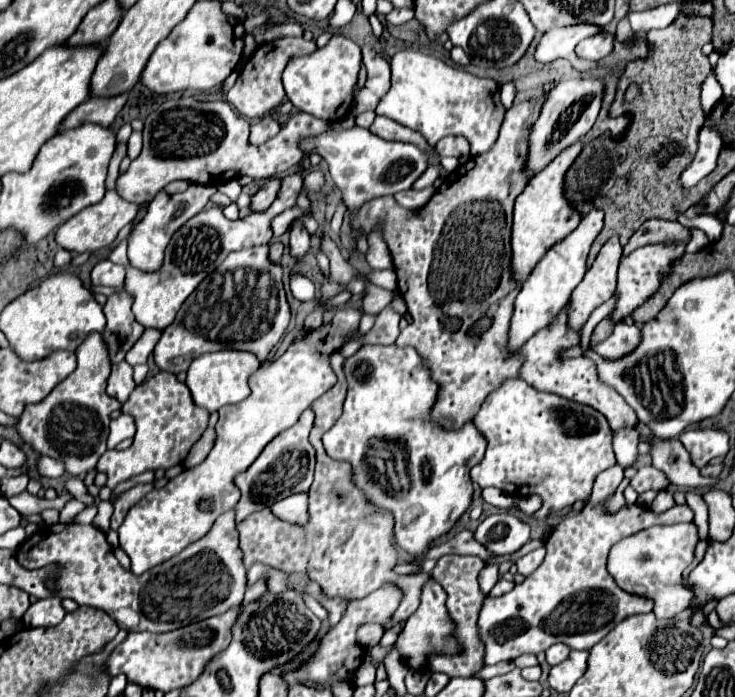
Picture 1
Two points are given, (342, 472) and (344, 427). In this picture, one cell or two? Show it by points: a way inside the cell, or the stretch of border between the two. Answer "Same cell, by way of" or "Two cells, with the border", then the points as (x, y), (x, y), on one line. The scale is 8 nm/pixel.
Two cells, with the border (324, 446), (326, 453), (332, 459), (335, 459), (336, 461), (345, 461), (346, 463), (349, 463), (352, 466), (352, 481), (357, 486)

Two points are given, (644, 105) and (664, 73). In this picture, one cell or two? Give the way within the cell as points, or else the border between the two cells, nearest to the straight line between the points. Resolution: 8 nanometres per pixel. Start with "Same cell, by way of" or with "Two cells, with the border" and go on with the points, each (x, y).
Same cell, by way of (656, 103)

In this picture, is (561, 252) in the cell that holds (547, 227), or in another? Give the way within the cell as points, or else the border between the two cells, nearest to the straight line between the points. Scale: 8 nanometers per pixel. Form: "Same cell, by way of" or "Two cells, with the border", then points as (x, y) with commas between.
Two cells, with the border (523, 282), (530, 276), (532, 269), (537, 267), (540, 259), (544, 258), (548, 249), (562, 241), (564, 237), (567, 237), (578, 227), (582, 216)

